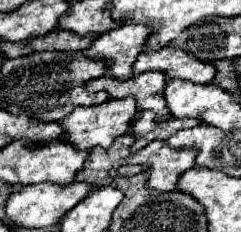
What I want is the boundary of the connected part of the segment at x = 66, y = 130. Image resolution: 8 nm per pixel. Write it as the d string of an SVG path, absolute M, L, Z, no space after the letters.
M111 99L103 105L95 105L95 107L77 107L71 115L67 115L67 119L61 119L59 125L63 127L63 141L69 143L71 147L79 149L79 151L89 151L95 145L101 147L111 147L113 139L119 135L125 135L131 121L137 115L137 105L135 99Z

